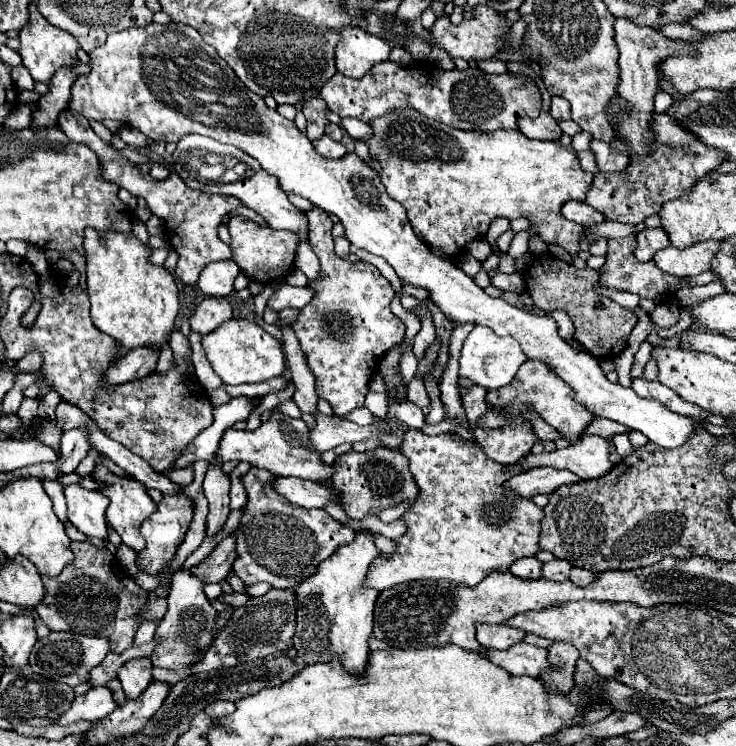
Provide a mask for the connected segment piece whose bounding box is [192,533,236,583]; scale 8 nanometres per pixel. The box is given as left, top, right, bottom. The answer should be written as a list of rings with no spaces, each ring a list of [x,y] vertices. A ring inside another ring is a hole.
[[[230,533],[216,545],[216,549],[196,567],[192,567],[192,573],[200,577],[204,583],[218,583],[226,579],[226,575],[232,571],[232,563],[236,559],[236,535]]]

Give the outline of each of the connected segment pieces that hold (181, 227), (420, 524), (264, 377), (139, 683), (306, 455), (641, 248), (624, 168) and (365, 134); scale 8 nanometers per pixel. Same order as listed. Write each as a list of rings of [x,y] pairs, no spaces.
[[[66,109],[58,115],[58,127],[72,141],[88,145],[98,155],[100,165],[102,165],[102,177],[106,181],[116,183],[118,187],[130,191],[134,197],[144,197],[150,211],[164,221],[164,231],[166,231],[168,243],[178,253],[176,275],[180,277],[180,281],[184,285],[196,285],[196,277],[200,275],[200,271],[208,263],[222,261],[222,259],[232,259],[230,247],[224,241],[220,241],[220,237],[218,237],[218,227],[220,227],[222,217],[240,205],[240,201],[236,197],[192,191],[178,173],[170,173],[170,177],[164,179],[164,181],[154,181],[148,173],[138,171],[138,167],[130,159],[126,159],[118,149],[114,149],[110,143],[104,143],[92,131],[88,119],[82,117],[80,113],[72,111],[72,109]]]
[[[408,429],[402,453],[410,461],[420,497],[404,515],[408,533],[396,539],[396,557],[378,557],[368,573],[368,585],[378,591],[414,579],[448,579],[454,585],[476,585],[488,573],[506,573],[516,559],[532,557],[540,549],[542,509],[502,487],[520,469],[504,473],[502,465],[484,457],[476,443],[458,443],[450,433],[426,437],[418,429]]]
[[[230,319],[222,323],[220,329],[202,337],[202,347],[214,373],[228,385],[268,381],[282,375],[282,371],[286,369],[282,343],[266,333],[260,325],[246,319]]]
[[[132,659],[122,663],[118,669],[118,679],[128,699],[138,697],[152,681],[152,663],[150,659]]]
[[[272,413],[268,421],[264,421],[254,431],[236,431],[228,427],[220,439],[220,447],[214,455],[212,463],[226,463],[226,461],[248,461],[254,467],[268,469],[274,475],[280,477],[300,477],[310,481],[330,479],[332,477],[332,465],[326,465],[320,461],[320,455],[312,453],[308,449],[308,427],[302,419],[292,419],[284,413]]]
[[[644,229],[636,235],[636,247],[634,247],[634,255],[640,261],[650,261],[654,257],[656,251],[668,247],[668,235],[664,233],[664,229]]]
[[[592,141],[590,143],[590,149],[596,155],[596,163],[598,163],[598,169],[600,171],[604,171],[604,173],[620,173],[620,175],[628,173],[630,159],[624,153],[612,153],[610,143]]]
[[[342,119],[340,121],[340,127],[350,133],[352,139],[368,139],[372,135],[372,129],[368,123],[362,123],[362,121],[356,121],[356,119]]]

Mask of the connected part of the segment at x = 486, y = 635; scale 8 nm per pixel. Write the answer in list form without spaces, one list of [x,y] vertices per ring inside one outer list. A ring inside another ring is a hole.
[[[480,623],[476,625],[476,639],[482,647],[490,649],[508,649],[510,645],[516,645],[524,639],[526,631],[508,627],[504,623]]]

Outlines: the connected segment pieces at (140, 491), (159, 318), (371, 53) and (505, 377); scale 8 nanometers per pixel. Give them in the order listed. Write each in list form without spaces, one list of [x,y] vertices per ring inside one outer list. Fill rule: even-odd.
[[[96,465],[94,473],[92,473],[98,481],[106,481],[108,487],[100,489],[112,503],[108,505],[108,511],[106,511],[106,521],[110,523],[110,527],[114,527],[114,531],[122,537],[122,543],[126,543],[130,549],[134,549],[136,553],[142,551],[146,547],[146,541],[142,539],[140,535],[140,525],[146,517],[150,517],[154,511],[156,511],[156,503],[150,499],[148,491],[144,485],[140,485],[140,481],[136,481],[134,477],[126,477],[126,479],[120,479],[116,475],[112,475],[104,465]]]
[[[88,227],[84,231],[84,253],[92,323],[102,333],[112,335],[126,349],[142,345],[162,349],[162,345],[168,343],[168,335],[180,309],[178,287],[172,273],[152,265],[148,261],[152,249],[130,233],[100,233]]]
[[[342,27],[340,39],[334,49],[336,69],[346,77],[364,77],[374,63],[386,61],[390,55],[390,43],[366,33],[362,27]]]
[[[476,325],[470,335],[464,339],[464,345],[462,345],[462,351],[460,351],[460,371],[458,375],[460,377],[466,377],[470,379],[474,385],[478,387],[484,387],[484,389],[500,389],[504,385],[508,385],[518,367],[526,361],[528,357],[522,353],[520,349],[520,343],[512,337],[496,337],[492,333],[492,329],[484,329],[480,325]]]

